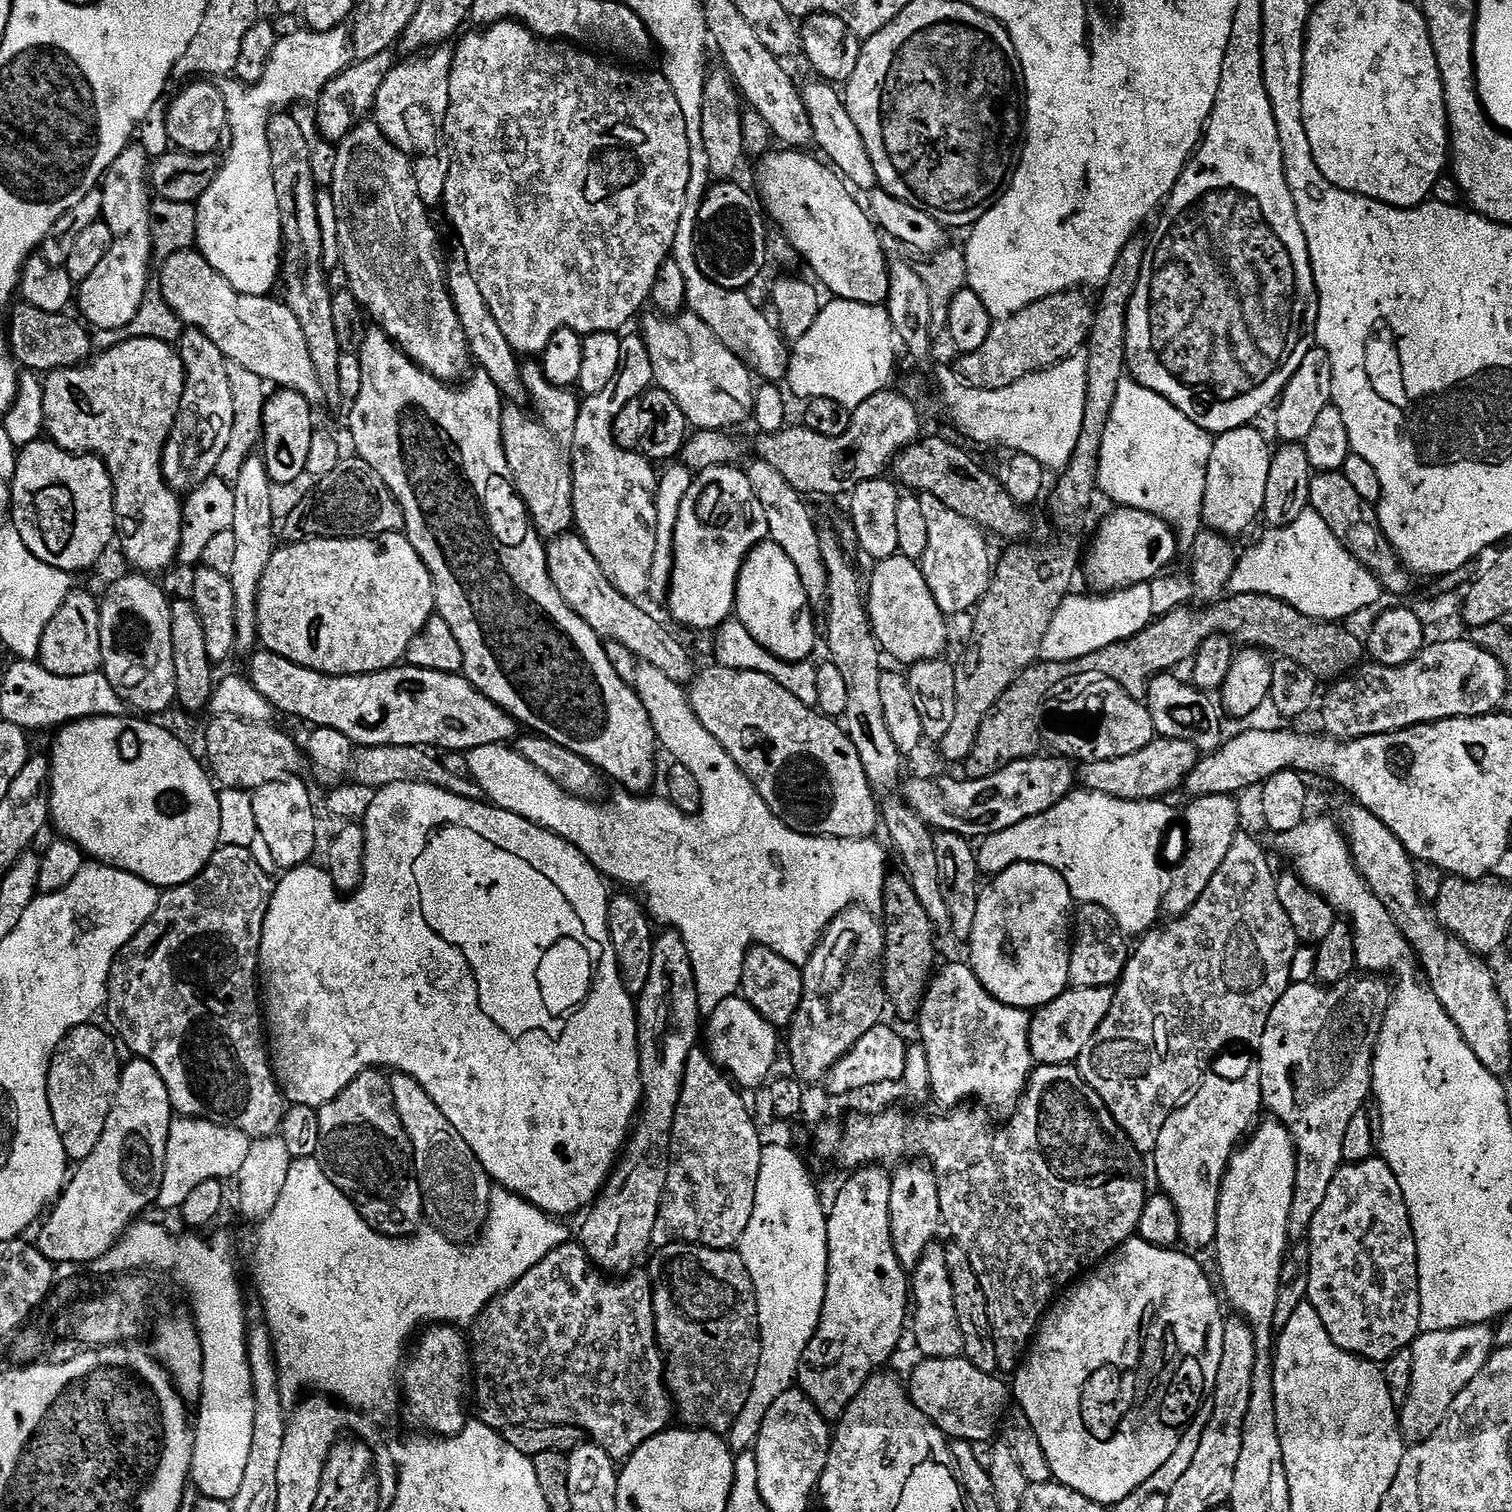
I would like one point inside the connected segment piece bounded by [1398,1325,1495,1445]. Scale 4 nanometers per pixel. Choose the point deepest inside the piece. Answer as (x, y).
(1445, 1362)

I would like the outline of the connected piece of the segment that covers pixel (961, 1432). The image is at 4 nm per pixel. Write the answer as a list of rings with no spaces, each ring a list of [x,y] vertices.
[[[962,1356],[948,1359],[923,1359],[908,1381],[909,1396],[915,1405],[945,1437],[979,1444],[990,1439],[1005,1415],[1010,1398],[1007,1383],[991,1373],[978,1370]]]

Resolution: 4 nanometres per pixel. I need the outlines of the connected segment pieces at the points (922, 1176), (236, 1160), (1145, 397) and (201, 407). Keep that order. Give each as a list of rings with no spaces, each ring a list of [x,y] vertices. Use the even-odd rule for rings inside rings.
[[[920,1160],[901,1163],[891,1175],[890,1222],[892,1248],[902,1268],[915,1269],[940,1230],[940,1188],[936,1173]]]
[[[176,1118],[168,1131],[168,1153],[164,1163],[164,1177],[160,1187],[159,1203],[179,1209],[186,1198],[200,1184],[211,1180],[227,1181],[239,1177],[246,1154],[250,1154],[252,1140],[242,1130],[227,1123],[215,1124],[215,1119]]]
[[[1126,378],[1120,384],[1114,416],[1117,421],[1120,419],[1124,423],[1120,428],[1121,434],[1124,435],[1124,461],[1112,460],[1103,465],[1102,492],[1113,500],[1113,505],[1137,508],[1161,516],[1173,529],[1181,533],[1191,533],[1199,529],[1204,514],[1204,491],[1213,437],[1194,422],[1190,422],[1190,418],[1186,418],[1186,414],[1179,412],[1169,400],[1162,398],[1154,390],[1144,388],[1137,380],[1131,378]]]
[[[188,330],[181,338],[180,344],[178,343],[178,351],[184,364],[184,397],[180,403],[180,415],[176,417],[176,424],[172,427],[172,434],[164,448],[162,476],[173,491],[190,492],[203,485],[211,476],[217,475],[216,467],[219,466],[220,459],[227,454],[232,440],[234,441],[238,413],[234,402],[234,390],[230,386],[230,364],[224,351],[207,334],[199,330]]]

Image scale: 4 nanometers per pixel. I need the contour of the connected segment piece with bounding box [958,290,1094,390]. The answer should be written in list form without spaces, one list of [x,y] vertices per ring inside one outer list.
[[[1073,290],[1047,296],[1016,315],[993,323],[983,346],[959,357],[963,383],[974,388],[998,390],[1035,372],[1052,368],[1073,352],[1083,349],[1092,329],[1094,308],[1080,295],[1079,291]]]

